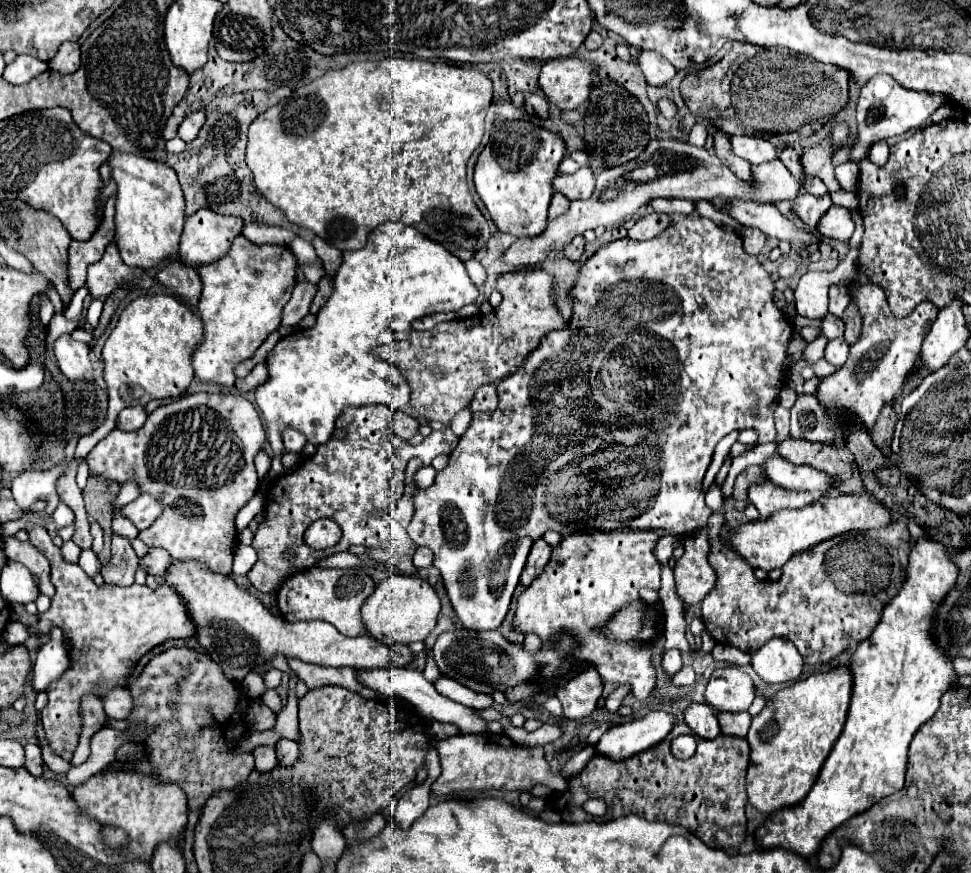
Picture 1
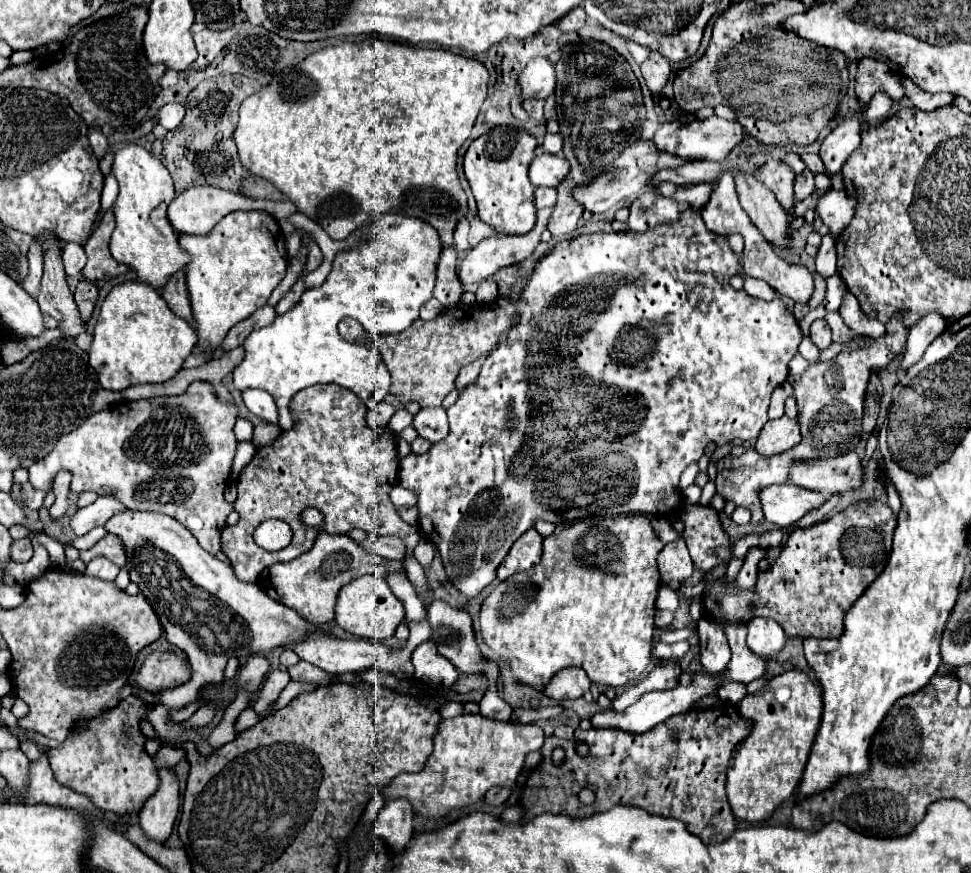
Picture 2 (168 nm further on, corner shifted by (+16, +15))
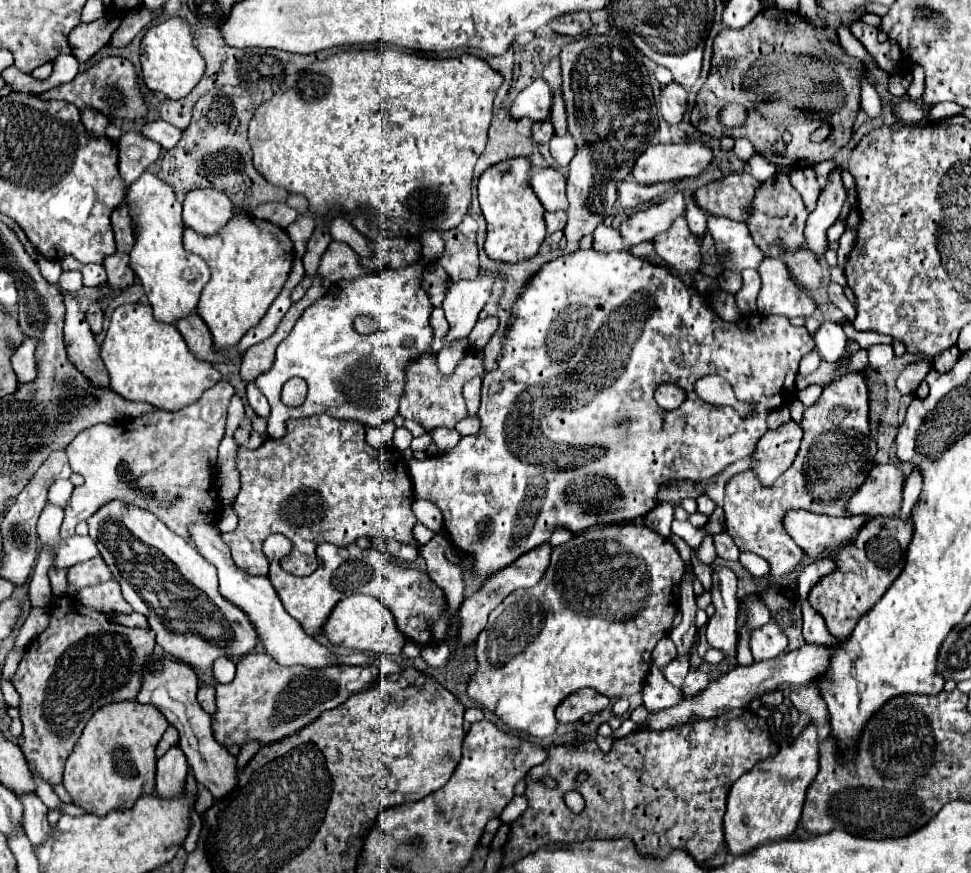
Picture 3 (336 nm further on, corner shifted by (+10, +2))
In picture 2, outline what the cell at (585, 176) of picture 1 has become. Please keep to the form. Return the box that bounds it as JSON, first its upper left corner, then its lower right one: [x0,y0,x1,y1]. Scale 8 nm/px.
[530,151,568,187]

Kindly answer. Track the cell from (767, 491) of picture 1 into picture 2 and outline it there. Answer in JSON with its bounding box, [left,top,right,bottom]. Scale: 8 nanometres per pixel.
[760,483,826,527]

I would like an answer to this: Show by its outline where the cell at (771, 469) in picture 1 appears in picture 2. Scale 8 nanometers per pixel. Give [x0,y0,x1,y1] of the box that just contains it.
[790,453,864,493]

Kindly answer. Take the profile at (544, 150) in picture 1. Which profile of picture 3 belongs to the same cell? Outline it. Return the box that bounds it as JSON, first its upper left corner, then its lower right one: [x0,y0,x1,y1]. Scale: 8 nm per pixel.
[478,156,546,262]

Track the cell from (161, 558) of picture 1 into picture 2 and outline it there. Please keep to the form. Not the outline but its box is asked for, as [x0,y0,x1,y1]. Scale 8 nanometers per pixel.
[80,535,126,567]

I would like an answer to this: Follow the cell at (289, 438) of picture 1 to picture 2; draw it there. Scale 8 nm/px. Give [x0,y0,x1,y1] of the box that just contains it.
[242,389,278,423]

